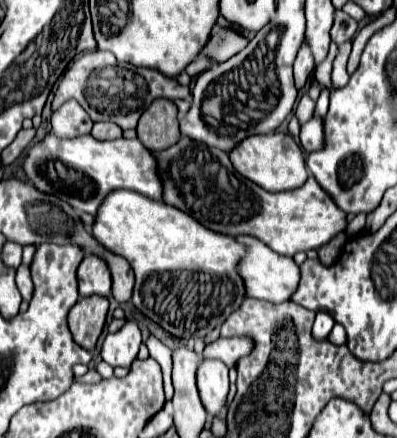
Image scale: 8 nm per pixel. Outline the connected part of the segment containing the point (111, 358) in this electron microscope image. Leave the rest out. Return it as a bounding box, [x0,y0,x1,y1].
[101,320,141,368]

